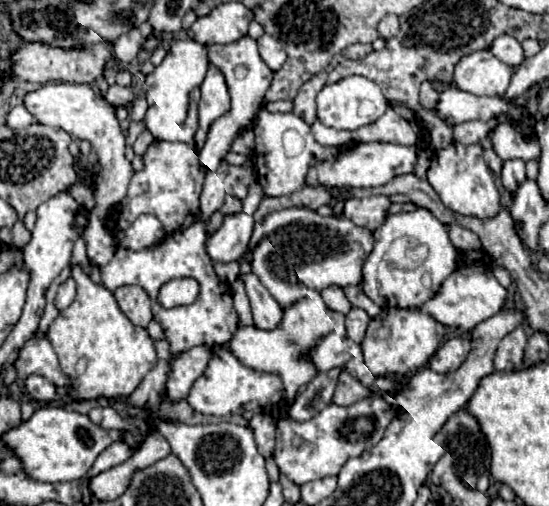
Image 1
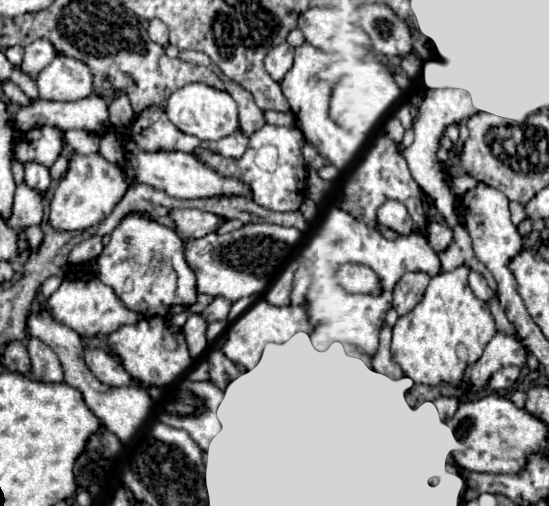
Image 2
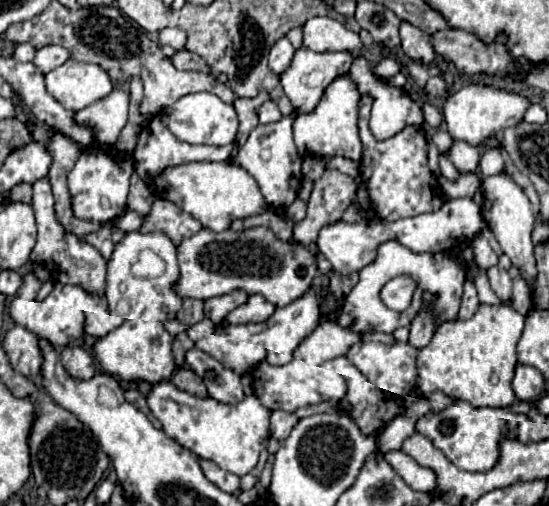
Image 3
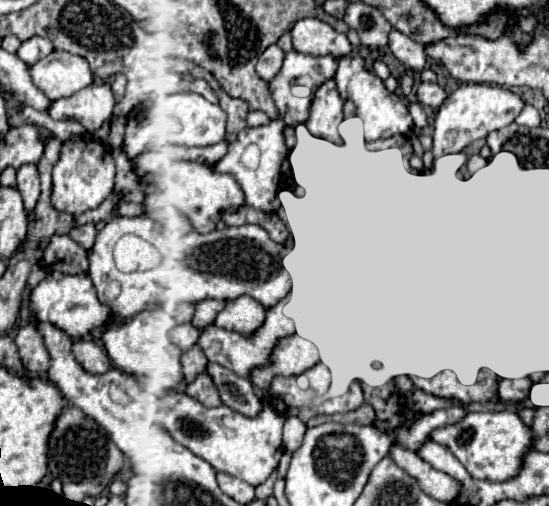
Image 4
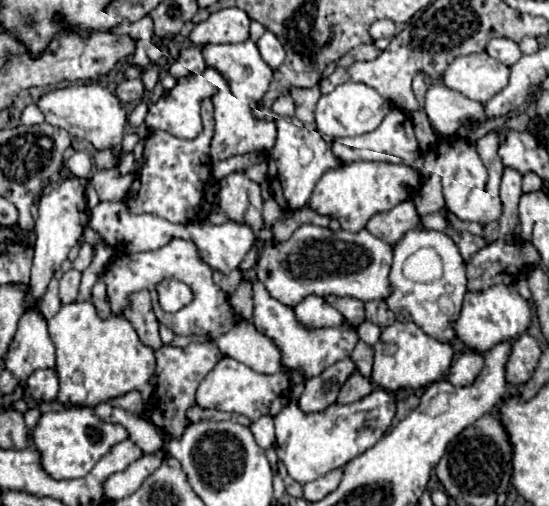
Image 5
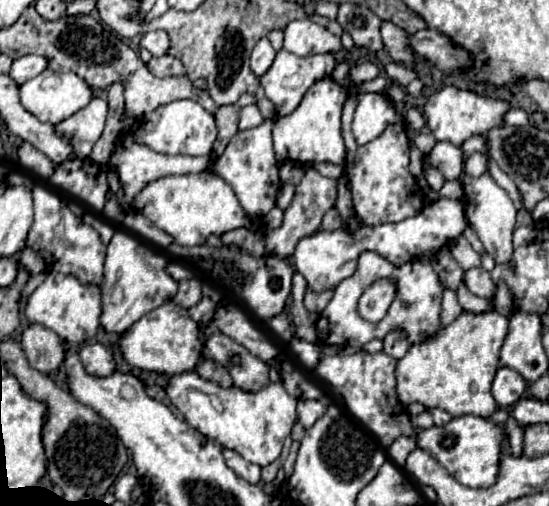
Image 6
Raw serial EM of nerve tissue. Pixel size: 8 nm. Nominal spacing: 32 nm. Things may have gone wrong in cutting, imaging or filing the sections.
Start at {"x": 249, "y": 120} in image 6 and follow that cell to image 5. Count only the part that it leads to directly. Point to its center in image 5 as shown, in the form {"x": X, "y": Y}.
{"x": 284, "y": 106}

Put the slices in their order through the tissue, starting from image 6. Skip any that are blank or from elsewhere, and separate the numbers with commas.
6, 3, 5, 4, 1, 2

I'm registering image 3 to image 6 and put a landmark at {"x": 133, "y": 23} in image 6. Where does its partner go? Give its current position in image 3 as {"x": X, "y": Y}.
{"x": 152, "y": 18}

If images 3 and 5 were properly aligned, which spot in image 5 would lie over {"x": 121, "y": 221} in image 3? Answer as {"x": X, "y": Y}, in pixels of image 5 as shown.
{"x": 449, "y": 223}

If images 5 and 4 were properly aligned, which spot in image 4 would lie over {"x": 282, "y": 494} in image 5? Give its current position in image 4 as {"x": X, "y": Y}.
{"x": 275, "y": 496}

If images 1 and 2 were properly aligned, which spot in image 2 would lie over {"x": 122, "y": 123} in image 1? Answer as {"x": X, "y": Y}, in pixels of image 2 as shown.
{"x": 414, "y": 108}

